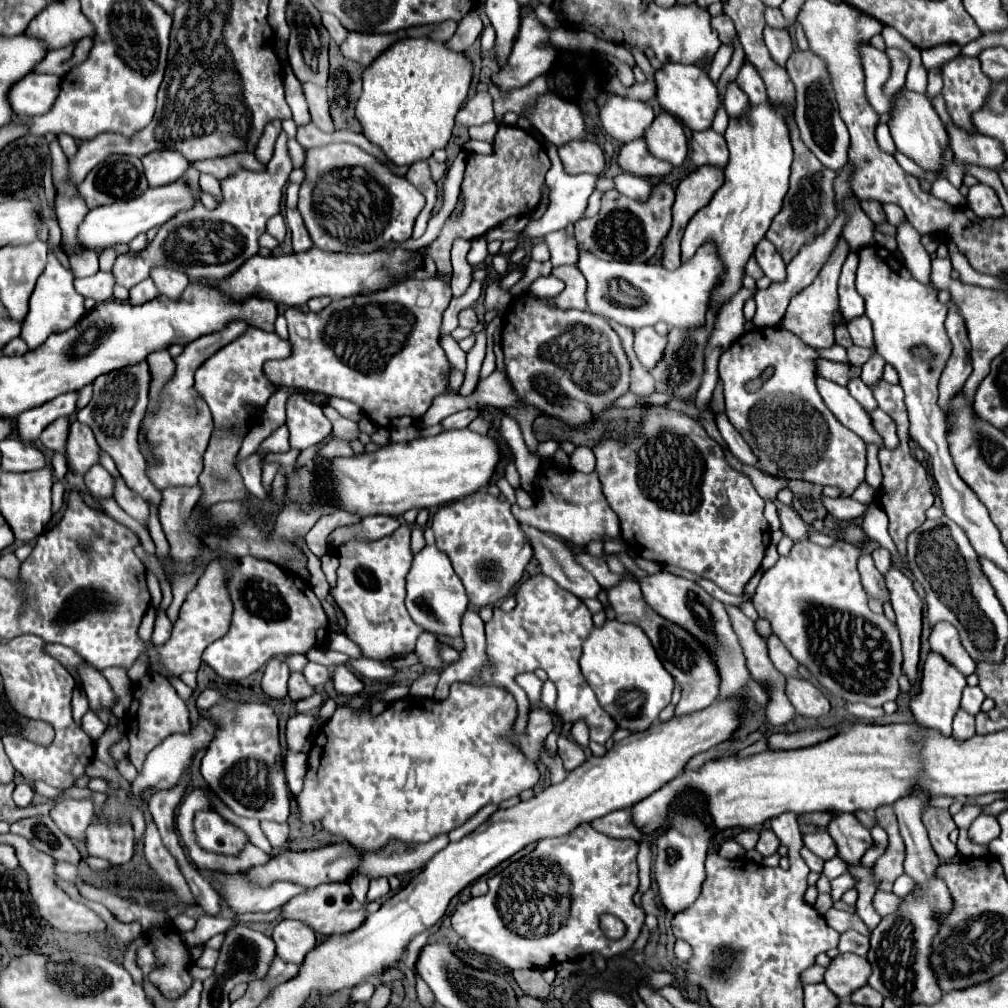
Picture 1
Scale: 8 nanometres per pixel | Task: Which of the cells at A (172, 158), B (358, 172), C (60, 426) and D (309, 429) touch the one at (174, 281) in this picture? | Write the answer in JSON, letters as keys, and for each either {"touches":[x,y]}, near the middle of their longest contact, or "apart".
{"A":"apart","B":"apart","C":"apart","D":"apart"}

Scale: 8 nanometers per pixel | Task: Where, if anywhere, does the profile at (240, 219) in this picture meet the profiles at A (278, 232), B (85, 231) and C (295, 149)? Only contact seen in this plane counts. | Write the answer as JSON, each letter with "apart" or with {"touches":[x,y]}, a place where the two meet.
{"A":{"touches":[268,220]},"B":{"touches":[179,213]},"C":{"touches":[289,154]}}

